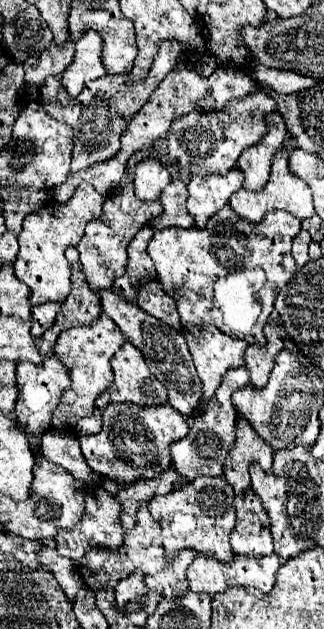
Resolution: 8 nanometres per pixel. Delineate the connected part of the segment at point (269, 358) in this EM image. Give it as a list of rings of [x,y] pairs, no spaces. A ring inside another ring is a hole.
[[[268,343],[266,347],[262,345],[250,345],[246,351],[246,367],[250,371],[250,381],[256,387],[264,387],[268,383],[272,365],[274,365],[274,355],[276,355],[276,347],[272,347],[272,343]]]

